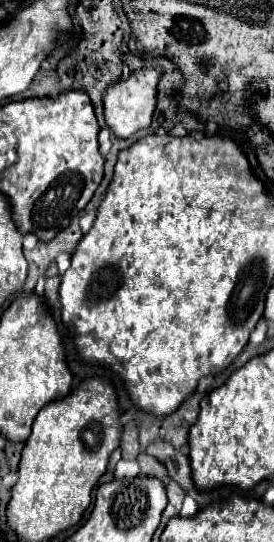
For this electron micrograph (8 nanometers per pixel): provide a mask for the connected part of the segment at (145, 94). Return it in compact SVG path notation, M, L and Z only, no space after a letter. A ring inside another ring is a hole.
M146 68L136 74L130 74L128 80L120 80L118 84L112 84L110 90L106 90L104 96L104 118L108 128L116 138L130 138L142 128L148 128L152 122L152 114L156 108L156 86L160 80L160 70Z

